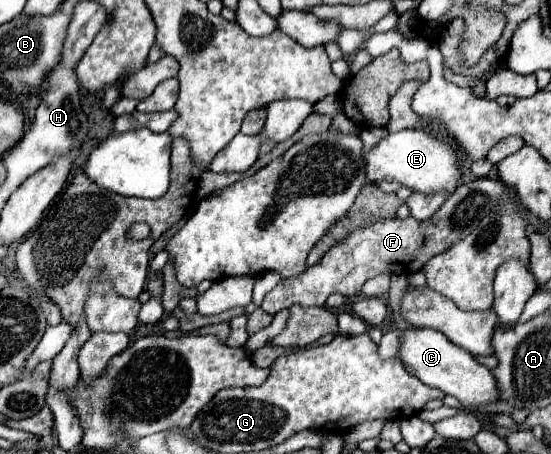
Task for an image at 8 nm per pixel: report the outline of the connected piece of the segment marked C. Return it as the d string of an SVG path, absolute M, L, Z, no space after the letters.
M405 328L399 330L399 348L397 348L397 358L427 386L431 388L439 388L445 394L457 398L461 404L465 406L483 406L487 402L495 402L499 392L495 390L495 378L491 378L491 370L487 370L485 366L477 364L477 360L463 348L455 346L453 342L449 342L443 334L431 330L431 328Z

